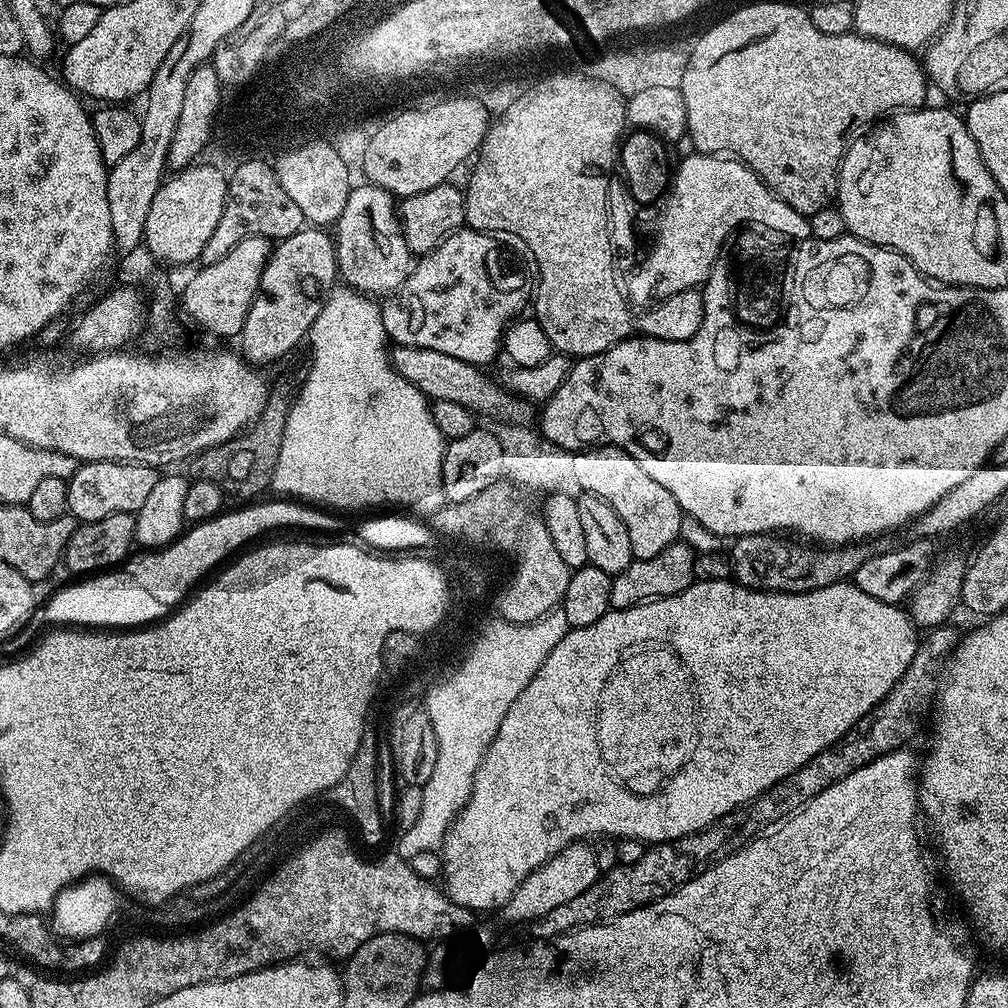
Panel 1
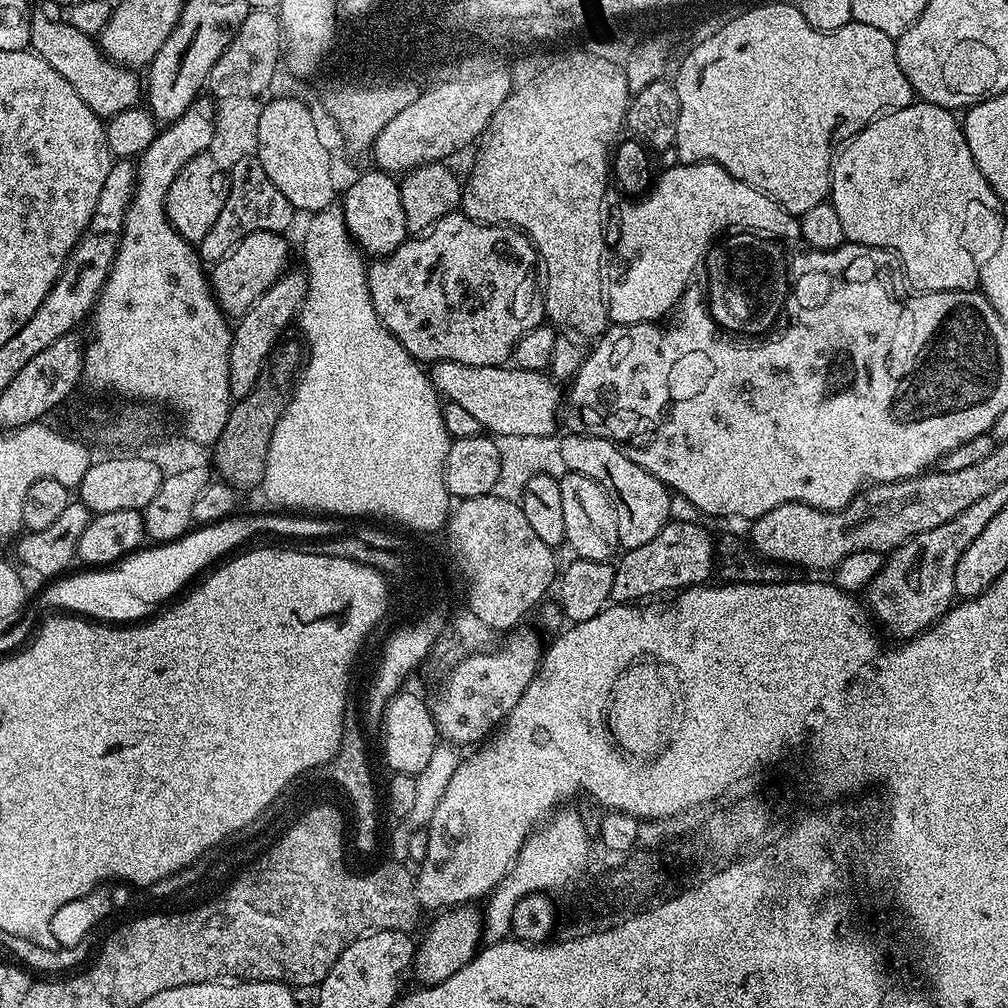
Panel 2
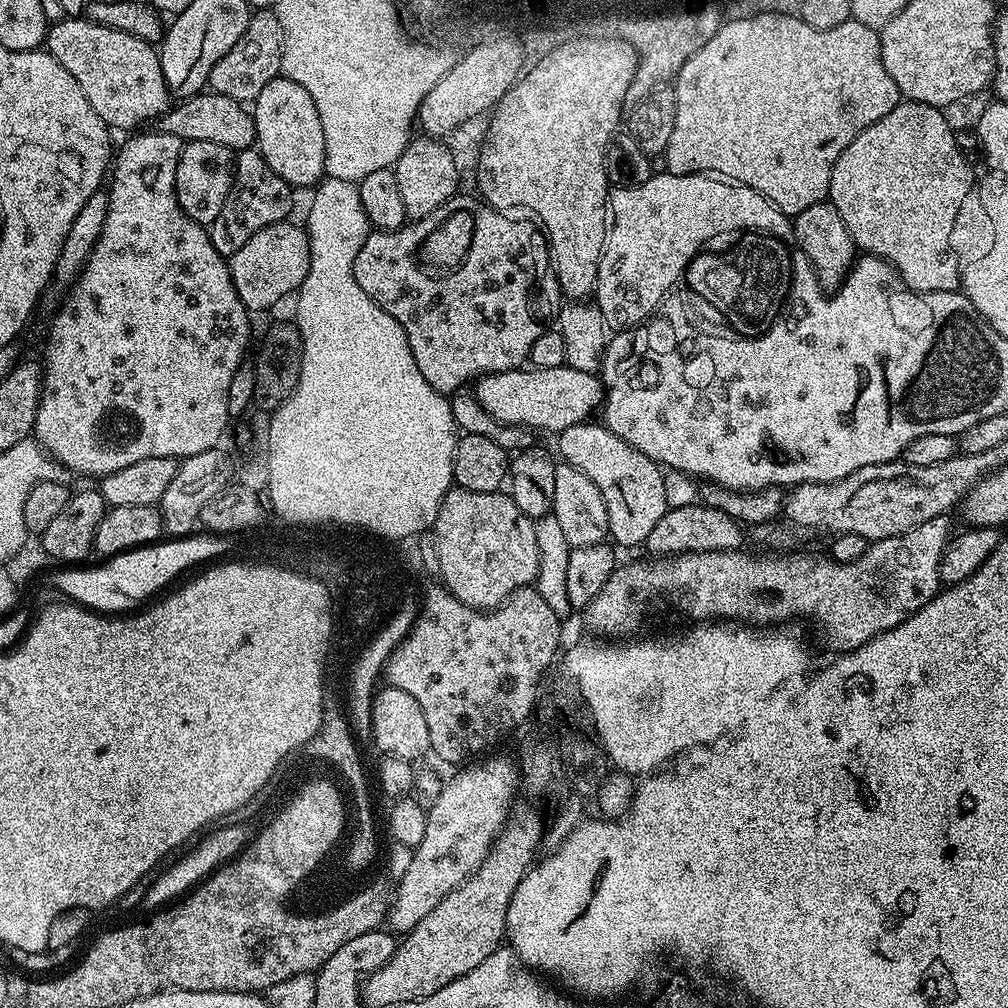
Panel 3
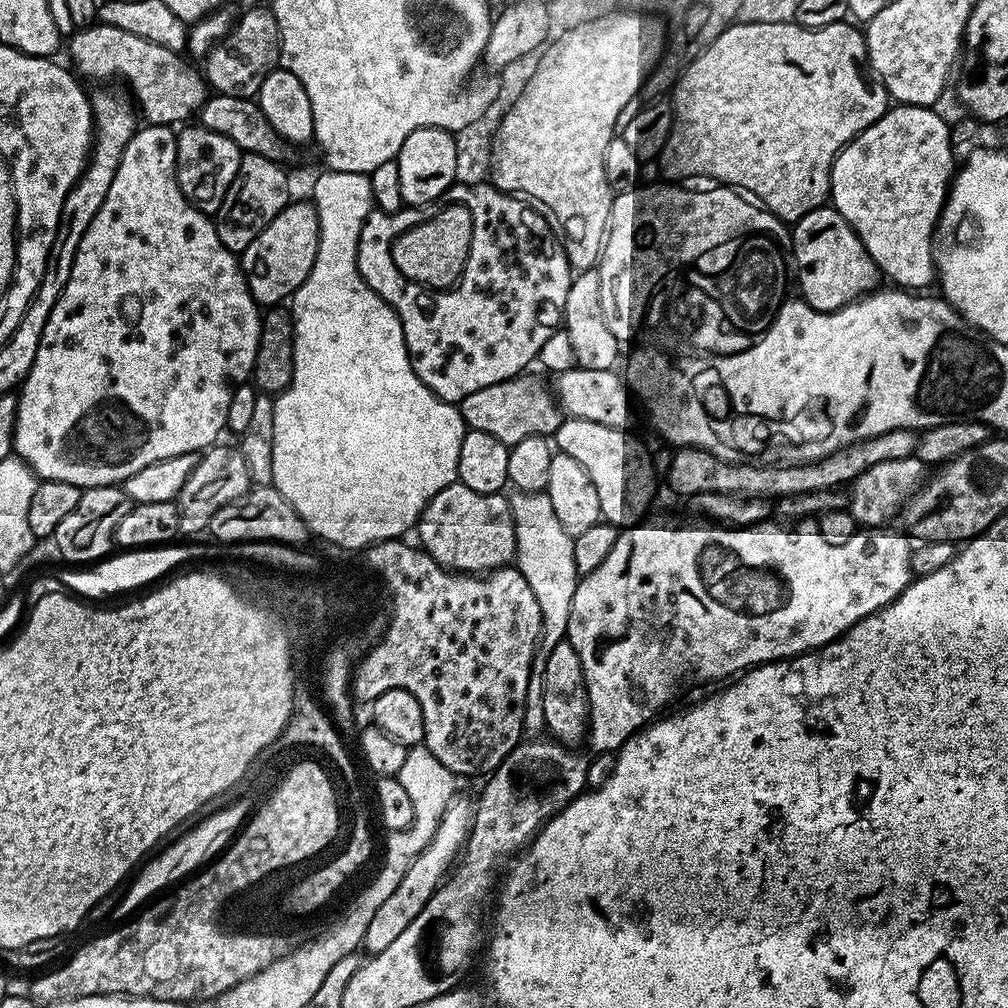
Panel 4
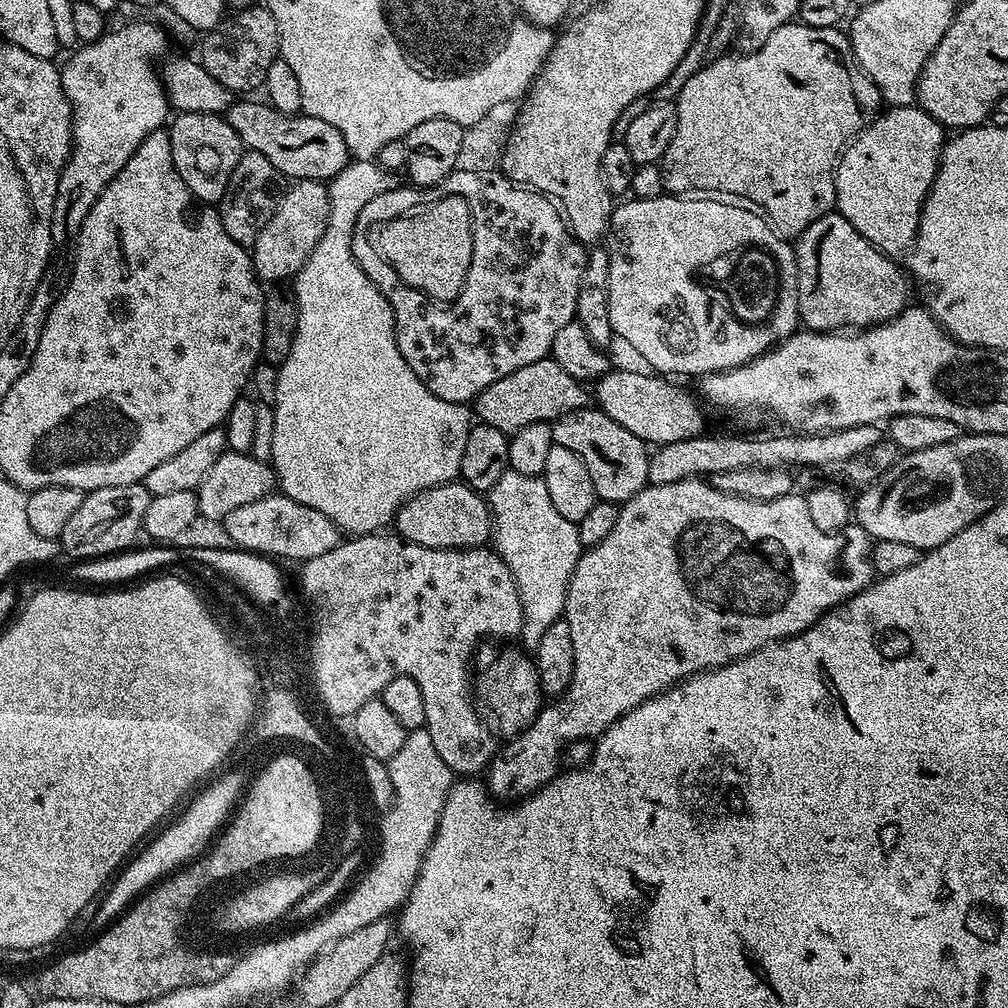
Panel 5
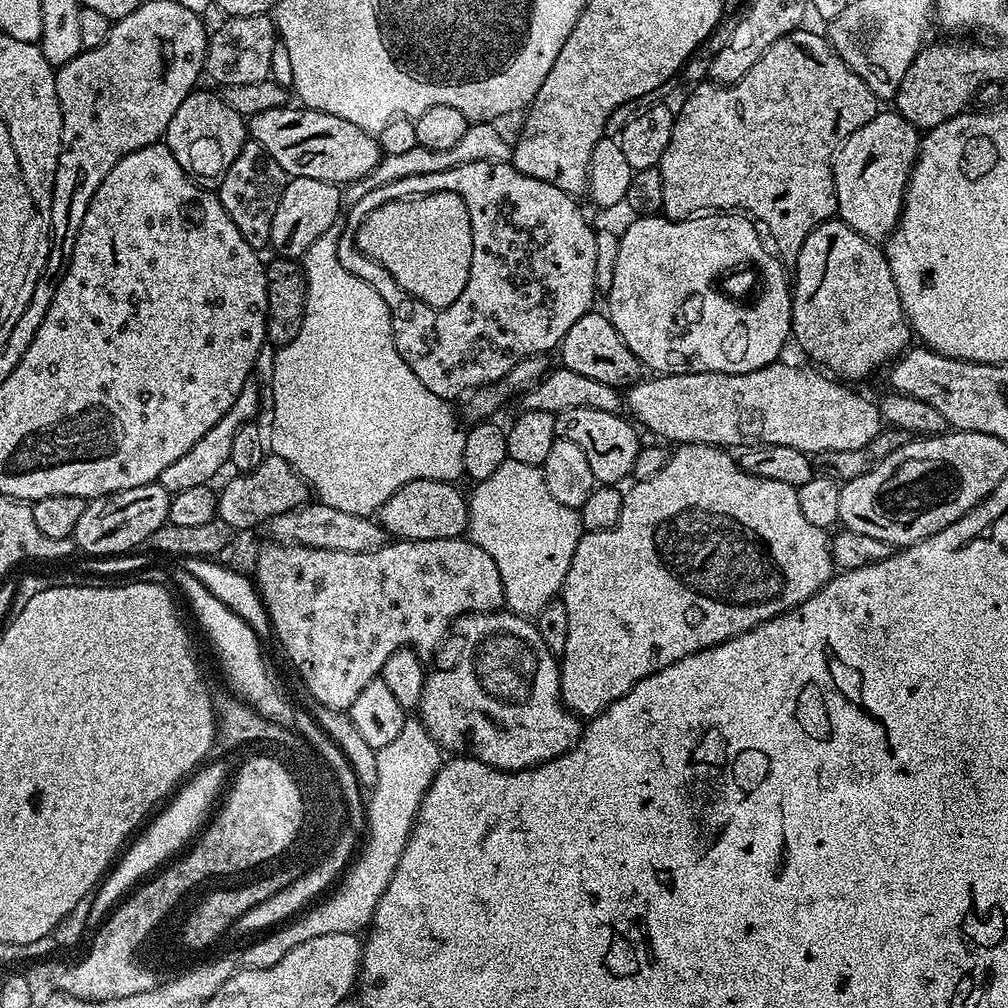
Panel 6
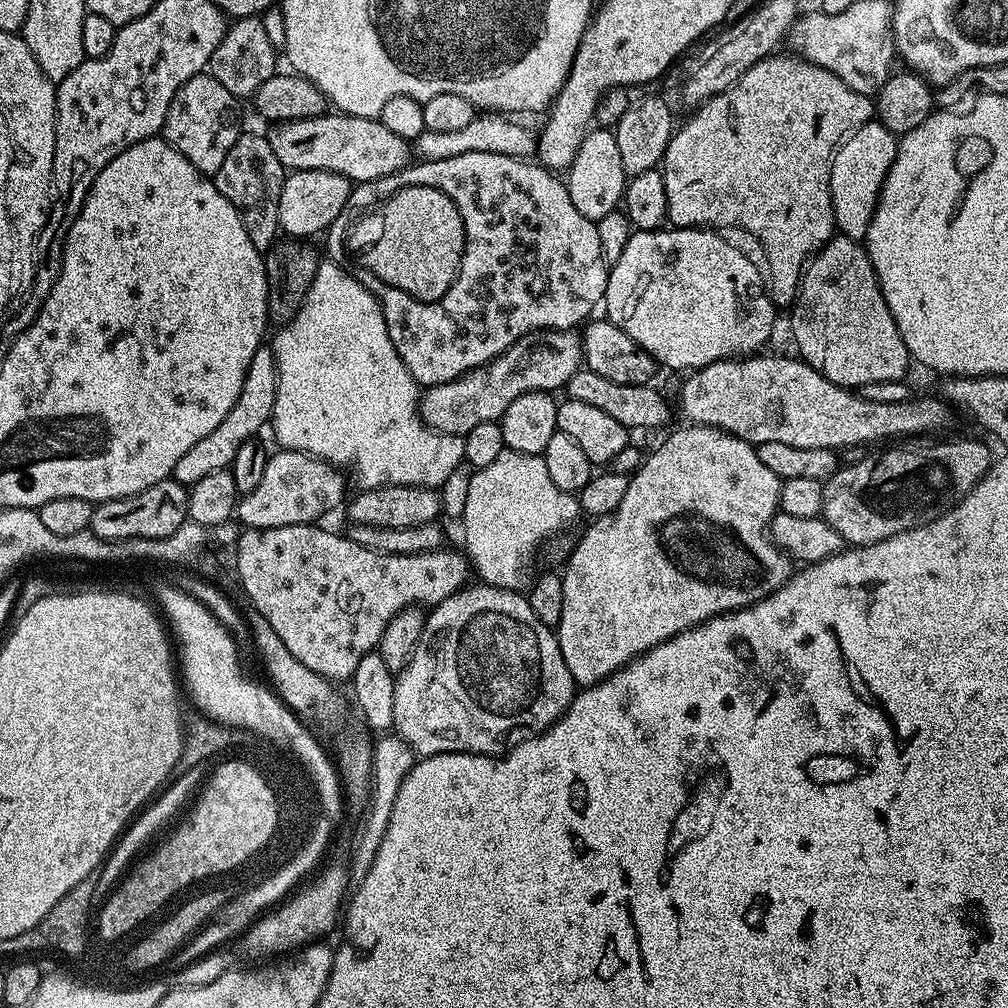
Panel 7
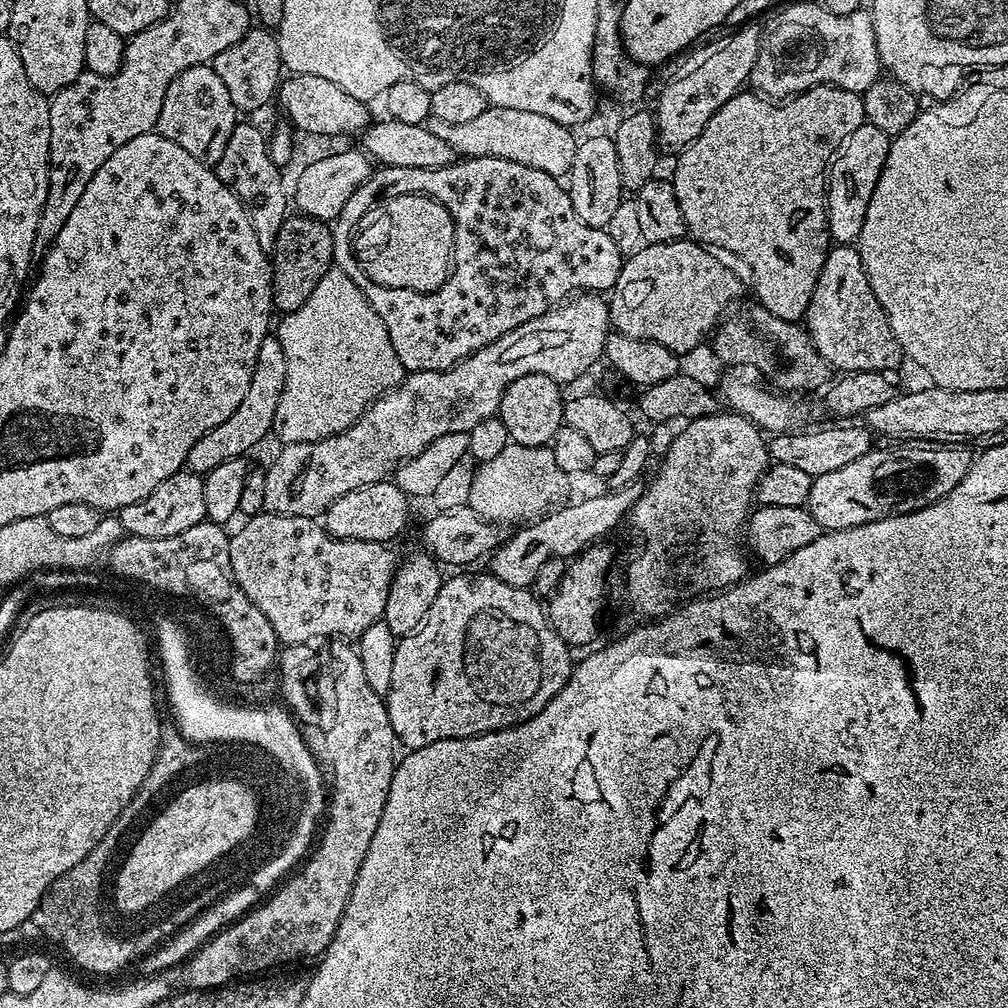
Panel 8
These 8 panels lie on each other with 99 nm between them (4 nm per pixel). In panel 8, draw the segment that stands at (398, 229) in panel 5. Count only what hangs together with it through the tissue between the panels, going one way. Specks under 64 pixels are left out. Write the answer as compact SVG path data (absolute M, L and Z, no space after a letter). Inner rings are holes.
M400 193L371 207L353 237L353 255L369 283L418 293L433 292L444 284L451 267L452 246L453 222L449 211L431 196L420 193Z

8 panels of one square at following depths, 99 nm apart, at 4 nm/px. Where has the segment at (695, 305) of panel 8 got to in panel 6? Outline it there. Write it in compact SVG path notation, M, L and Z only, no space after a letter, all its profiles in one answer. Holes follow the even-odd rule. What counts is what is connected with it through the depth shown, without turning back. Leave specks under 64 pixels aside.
M640 214L635 218L637 220L625 232L619 233L618 262L614 262L614 282L606 294L606 315L645 369L653 368L653 373L674 376L687 372L738 374L765 368L781 359L780 351L792 336L790 276L784 273L785 265L771 251L768 253L764 249L760 241L761 229L747 215L693 214L686 220L670 220L663 214ZM743 264L753 264L758 277L758 287L751 299L760 304L760 324L752 324L752 320L744 320L744 316L736 320L736 316L712 316L712 312L708 312L708 316L680 314L680 320L672 316L674 306L708 304L708 308L712 308L712 304L733 304L737 297L723 292L716 285L716 279ZM684 320L692 324L688 332L684 332ZM708 324L712 324L712 340L708 340ZM676 344L712 344L712 348L676 348Z

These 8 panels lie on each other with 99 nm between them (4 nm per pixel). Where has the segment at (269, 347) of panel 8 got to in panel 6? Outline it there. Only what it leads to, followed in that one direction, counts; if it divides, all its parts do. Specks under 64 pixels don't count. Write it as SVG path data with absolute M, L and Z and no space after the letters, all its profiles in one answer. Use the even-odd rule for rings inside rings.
M250 378L246 382L246 386L242 386L242 394L238 394L238 398L234 398L234 406L230 406L230 410L226 410L226 414L222 414L222 418L218 418L218 422L214 422L214 426L210 426L210 430L206 430L206 434L202 434L202 438L198 438L198 442L194 442L194 446L190 446L190 450L186 450L186 454L182 454L182 458L177 458L172 465L166 466L166 470L162 470L158 483L167 492L173 494L182 490L190 490L194 486L212 484L215 476L223 470L224 464L226 468L230 461L234 434L238 434L238 430L244 424L253 423L259 412L260 388L256 385L256 380Z

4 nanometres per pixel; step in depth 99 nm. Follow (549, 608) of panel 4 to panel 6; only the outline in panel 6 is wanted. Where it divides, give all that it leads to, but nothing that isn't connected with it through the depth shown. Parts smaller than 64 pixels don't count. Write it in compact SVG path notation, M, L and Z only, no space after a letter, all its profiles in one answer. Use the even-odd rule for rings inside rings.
M504 460L494 474L473 488L468 498L469 539L481 546L498 567L507 609L537 617L563 589L574 550L584 533L580 513L555 500L537 464Z

